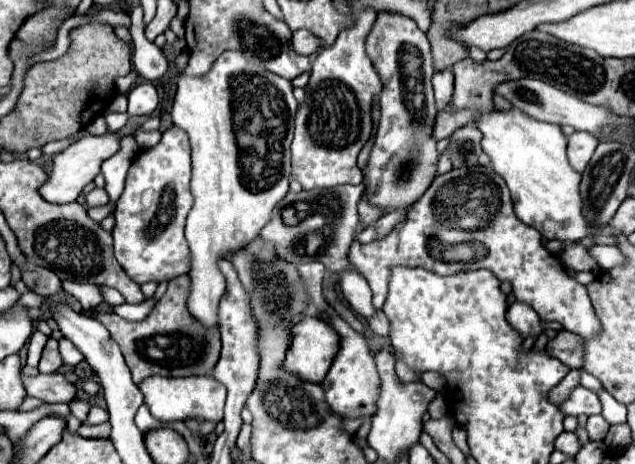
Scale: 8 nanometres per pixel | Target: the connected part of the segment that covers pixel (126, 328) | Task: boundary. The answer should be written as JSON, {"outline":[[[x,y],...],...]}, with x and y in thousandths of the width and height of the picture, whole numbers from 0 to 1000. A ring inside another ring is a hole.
{"outline":[[[298,593],[269,601],[263,631],[244,653],[238,675],[219,692],[206,696],[181,675],[156,675],[153,688],[169,705],[178,735],[191,748],[191,761],[206,795],[209,825],[222,825],[238,808],[257,813],[298,813],[298,808],[329,808],[345,778],[348,726],[342,705],[320,705],[294,670],[298,640]]]}

